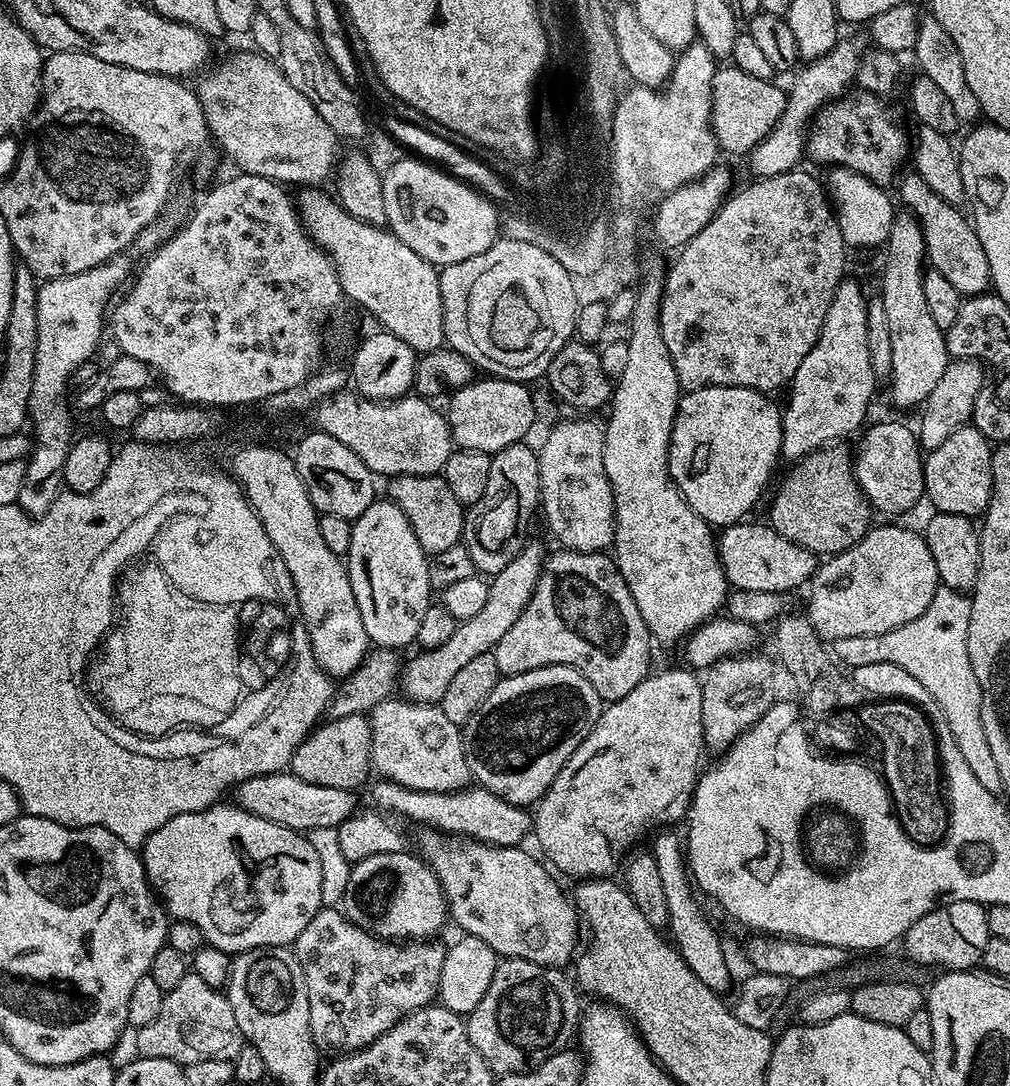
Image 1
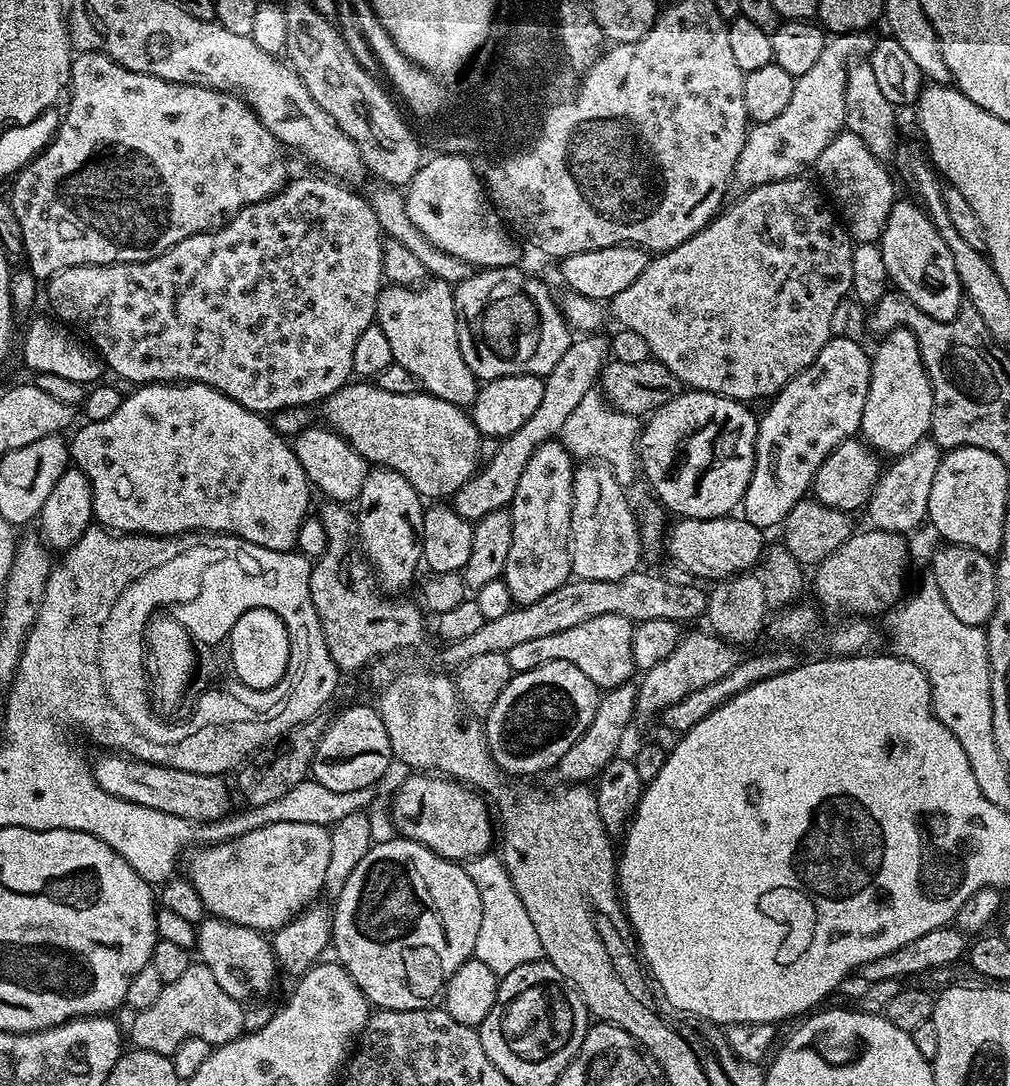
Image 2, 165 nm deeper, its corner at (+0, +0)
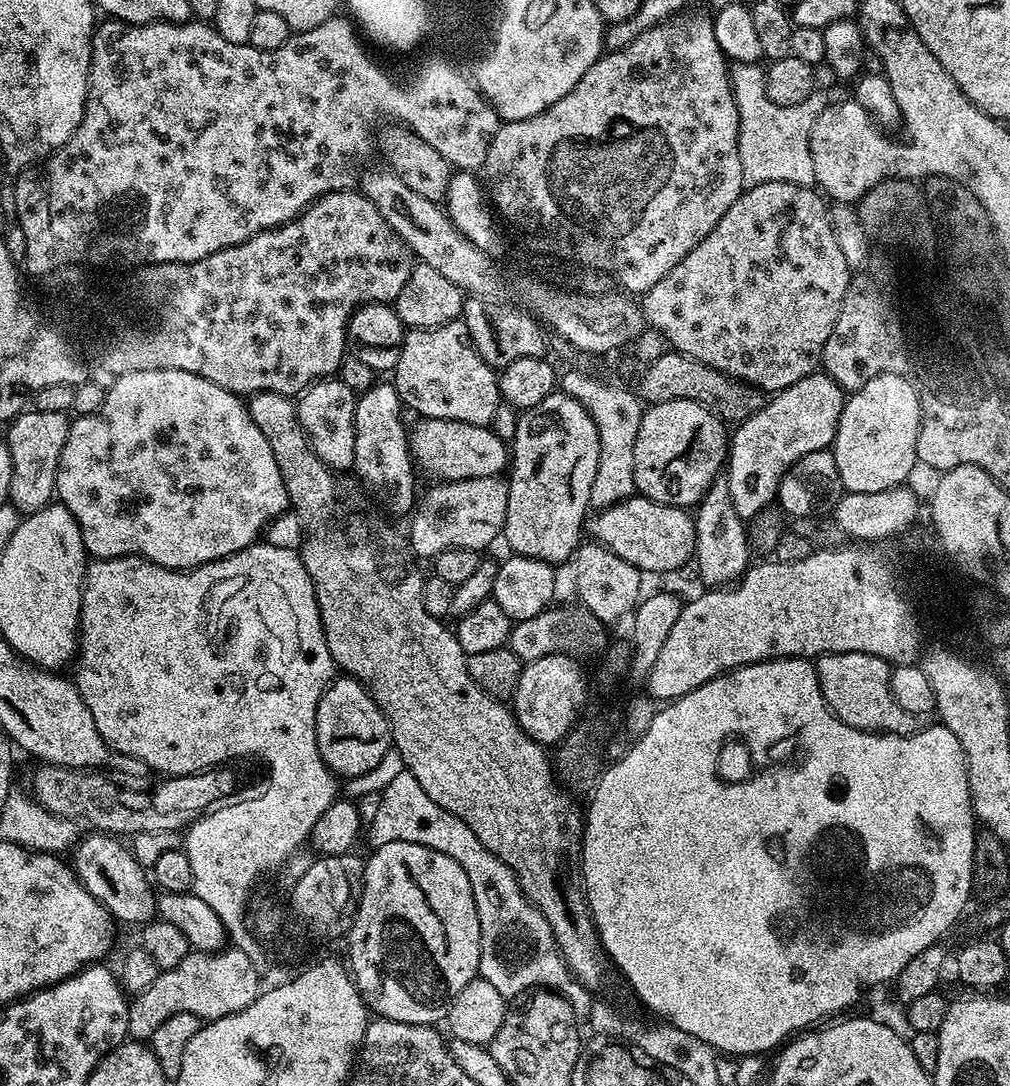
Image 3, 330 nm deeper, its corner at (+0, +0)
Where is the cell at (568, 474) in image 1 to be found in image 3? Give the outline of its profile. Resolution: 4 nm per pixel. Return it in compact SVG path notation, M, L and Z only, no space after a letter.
M595 542L581 543L574 557L576 564L576 592L580 595L579 603L594 614L604 625L612 626L615 620L623 616L631 617L637 604L642 599L640 592L640 569L630 566L626 558L618 558L608 548Z

